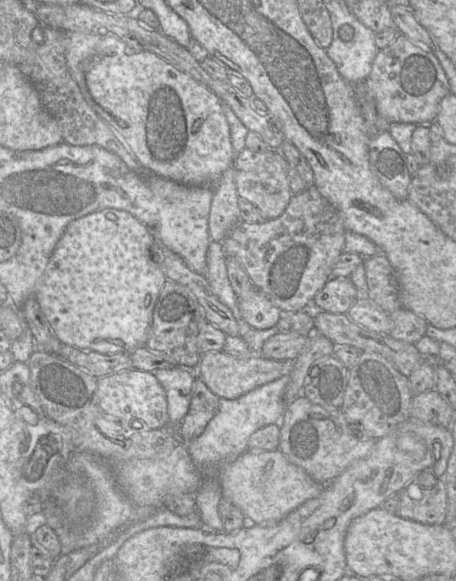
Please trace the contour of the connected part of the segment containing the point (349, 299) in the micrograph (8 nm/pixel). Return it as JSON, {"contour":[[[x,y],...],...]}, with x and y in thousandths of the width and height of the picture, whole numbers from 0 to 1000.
{"contour":[[[768,477],[724,478],[686,515],[686,525],[702,535],[761,540],[787,513]]]}

